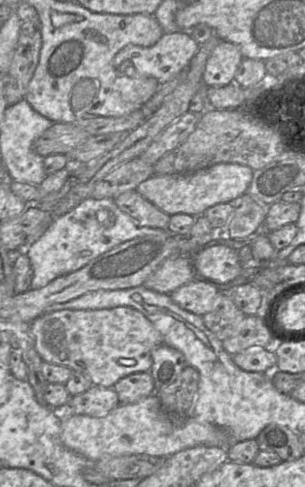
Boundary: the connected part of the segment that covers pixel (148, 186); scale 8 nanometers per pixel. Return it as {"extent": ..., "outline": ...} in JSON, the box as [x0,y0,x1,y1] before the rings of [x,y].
{"extent":[136,163,254,215],"outline":[[[218,163],[210,167],[186,174],[152,175],[141,182],[136,191],[168,215],[186,213],[203,215],[204,211],[219,203],[245,194],[252,181],[254,170],[238,163]]]}

